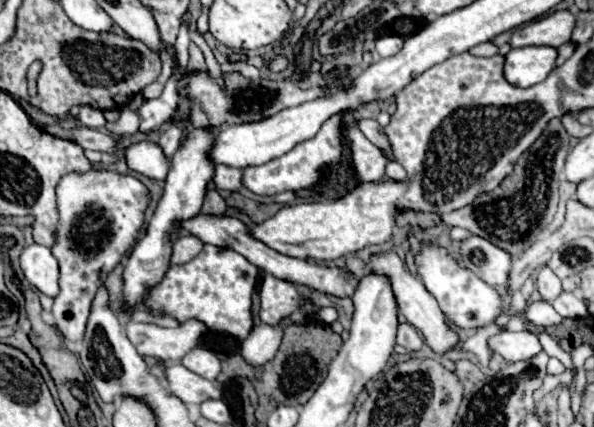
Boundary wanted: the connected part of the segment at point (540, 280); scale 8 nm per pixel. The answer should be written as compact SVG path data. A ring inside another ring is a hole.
M541 270L537 276L537 288L541 292L541 298L553 304L561 294L561 280L557 280L549 270Z

